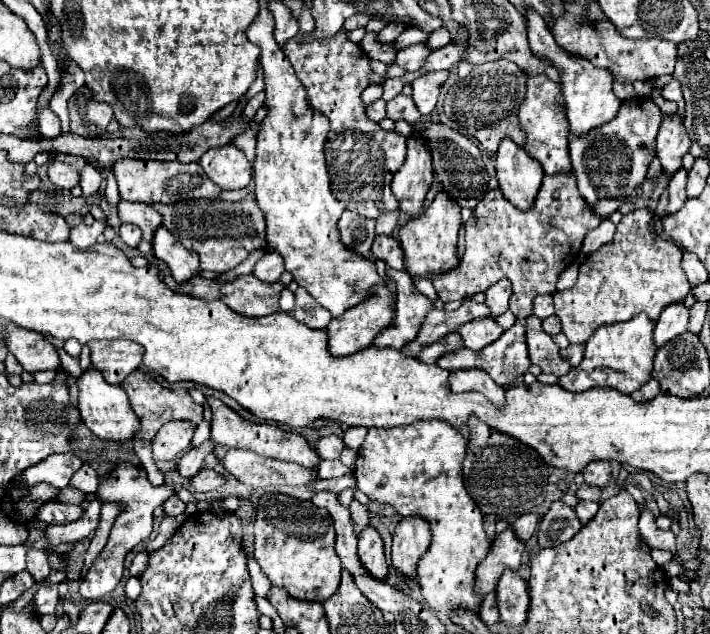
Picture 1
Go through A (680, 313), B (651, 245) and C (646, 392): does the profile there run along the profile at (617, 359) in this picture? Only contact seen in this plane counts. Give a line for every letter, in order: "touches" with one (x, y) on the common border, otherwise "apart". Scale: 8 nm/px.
A: touches (652, 337)
B: touches (622, 322)
C: touches (640, 386)

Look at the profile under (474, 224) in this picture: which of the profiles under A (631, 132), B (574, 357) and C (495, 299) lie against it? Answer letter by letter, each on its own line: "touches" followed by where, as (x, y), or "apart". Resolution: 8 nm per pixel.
A: touches (584, 198)
B: apart
C: touches (511, 288)

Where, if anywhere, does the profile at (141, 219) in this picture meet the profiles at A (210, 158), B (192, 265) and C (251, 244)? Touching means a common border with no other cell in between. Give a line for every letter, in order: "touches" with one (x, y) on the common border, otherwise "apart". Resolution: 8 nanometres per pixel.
A: apart
B: touches (155, 231)
C: touches (159, 212)

